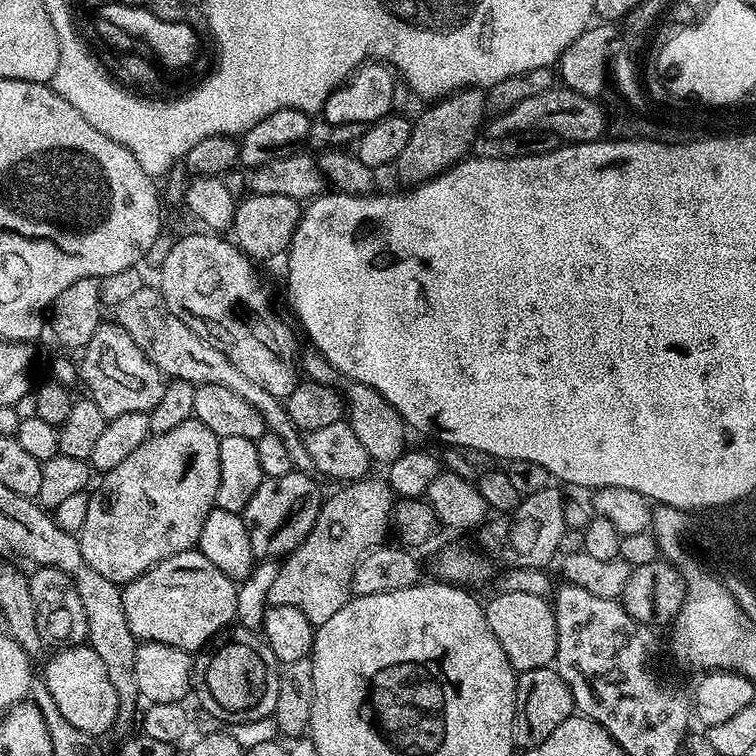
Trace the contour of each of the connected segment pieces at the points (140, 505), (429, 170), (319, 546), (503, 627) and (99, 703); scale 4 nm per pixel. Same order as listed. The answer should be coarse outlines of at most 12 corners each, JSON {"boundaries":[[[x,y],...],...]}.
{"boundaries":[[[194,418],[103,473],[82,558],[123,586],[200,543],[220,437]],[[461,88],[412,120],[394,165],[404,186],[469,155],[486,120]],[[383,479],[347,483],[279,561],[268,604],[314,626],[389,535]],[[497,591],[486,622],[517,673],[549,667],[558,634],[545,597]],[[51,655],[42,679],[58,710],[97,738],[120,720],[102,658]]]}

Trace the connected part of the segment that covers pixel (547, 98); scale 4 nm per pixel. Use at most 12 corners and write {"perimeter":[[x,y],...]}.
{"perimeter":[[563,86],[489,115],[493,142],[553,132],[589,144],[609,124],[599,99]]}

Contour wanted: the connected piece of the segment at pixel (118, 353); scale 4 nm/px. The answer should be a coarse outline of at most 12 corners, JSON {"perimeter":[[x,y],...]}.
{"perimeter":[[120,324],[78,360],[104,416],[149,413],[165,375]]}

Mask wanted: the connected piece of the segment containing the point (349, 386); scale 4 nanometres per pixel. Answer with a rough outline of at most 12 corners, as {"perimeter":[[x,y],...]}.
{"perimeter":[[313,348],[303,375],[337,388],[346,422],[380,464],[406,450],[407,427],[376,390],[342,376]]}

